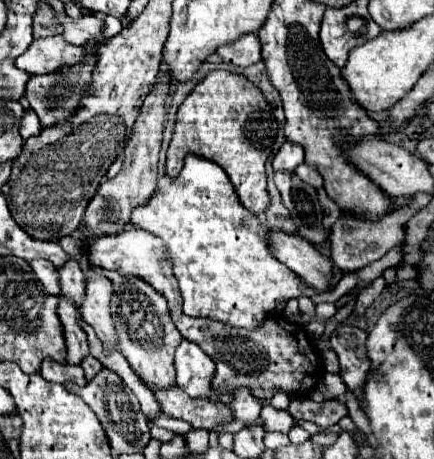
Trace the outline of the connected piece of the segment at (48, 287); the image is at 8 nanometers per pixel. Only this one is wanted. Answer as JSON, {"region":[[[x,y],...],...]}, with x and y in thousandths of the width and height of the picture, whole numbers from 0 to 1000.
{"region":[[[88,562],[88,566],[74,566],[69,580],[74,580],[83,606],[97,614],[101,632],[111,641],[124,641],[129,645],[138,636],[138,619],[134,619],[134,588],[124,584],[124,575],[111,571],[111,566]]]}

